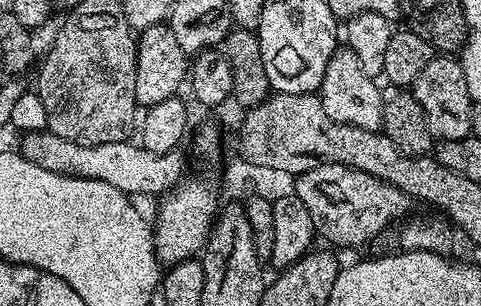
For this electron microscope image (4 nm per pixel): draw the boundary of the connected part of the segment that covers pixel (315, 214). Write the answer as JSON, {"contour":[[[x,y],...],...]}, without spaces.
{"contour":[[[314,163],[297,174],[295,181],[298,182],[292,189],[293,196],[308,207],[315,234],[334,245],[366,245],[376,240],[393,221],[401,222],[411,212],[412,199],[400,187],[392,187],[392,183],[376,179],[353,165]]]}

